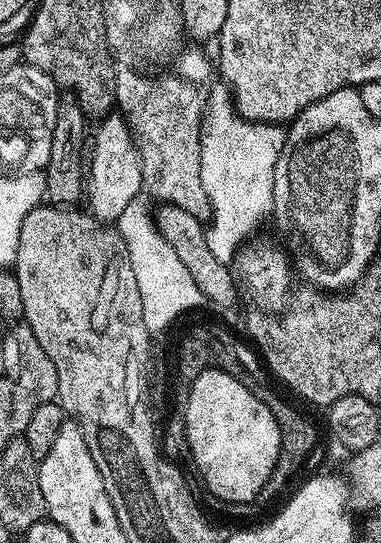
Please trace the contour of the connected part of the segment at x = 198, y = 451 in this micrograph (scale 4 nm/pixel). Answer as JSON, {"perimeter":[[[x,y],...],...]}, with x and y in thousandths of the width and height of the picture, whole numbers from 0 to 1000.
{"perimeter":[[[541,680],[499,702],[480,808],[535,891],[598,932],[654,928],[698,895],[730,851],[735,788],[719,762],[627,702],[577,680]]]}

